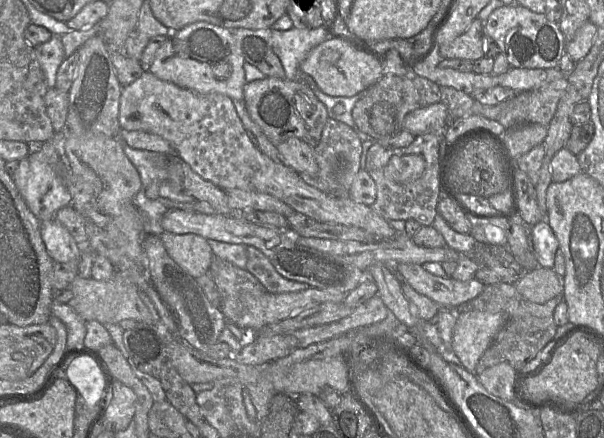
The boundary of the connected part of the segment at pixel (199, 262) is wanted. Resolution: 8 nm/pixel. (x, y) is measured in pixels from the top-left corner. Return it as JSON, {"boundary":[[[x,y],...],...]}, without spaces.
{"boundary":[[[164,232],[160,239],[169,256],[193,278],[196,279],[209,270],[214,254],[205,238],[196,234]]]}

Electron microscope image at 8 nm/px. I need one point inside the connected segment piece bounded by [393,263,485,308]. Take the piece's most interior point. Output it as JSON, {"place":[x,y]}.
{"place":[447,292]}

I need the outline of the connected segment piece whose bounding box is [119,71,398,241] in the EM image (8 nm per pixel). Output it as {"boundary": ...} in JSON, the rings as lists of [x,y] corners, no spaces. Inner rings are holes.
{"boundary":[[[145,71],[139,79],[121,91],[119,124],[126,131],[144,131],[156,134],[170,142],[176,155],[204,180],[224,191],[242,189],[269,194],[289,205],[295,212],[319,222],[330,222],[362,228],[375,237],[375,241],[393,239],[398,235],[387,220],[368,205],[355,202],[349,194],[332,194],[307,184],[303,177],[282,162],[275,162],[263,154],[250,140],[235,110],[233,100],[220,93],[198,93],[157,78]]]}

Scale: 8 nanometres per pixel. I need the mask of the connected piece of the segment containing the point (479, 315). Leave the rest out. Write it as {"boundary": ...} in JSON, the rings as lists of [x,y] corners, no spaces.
{"boundary":[[[464,310],[457,315],[452,348],[464,368],[475,372],[480,357],[507,321],[505,312]]]}

